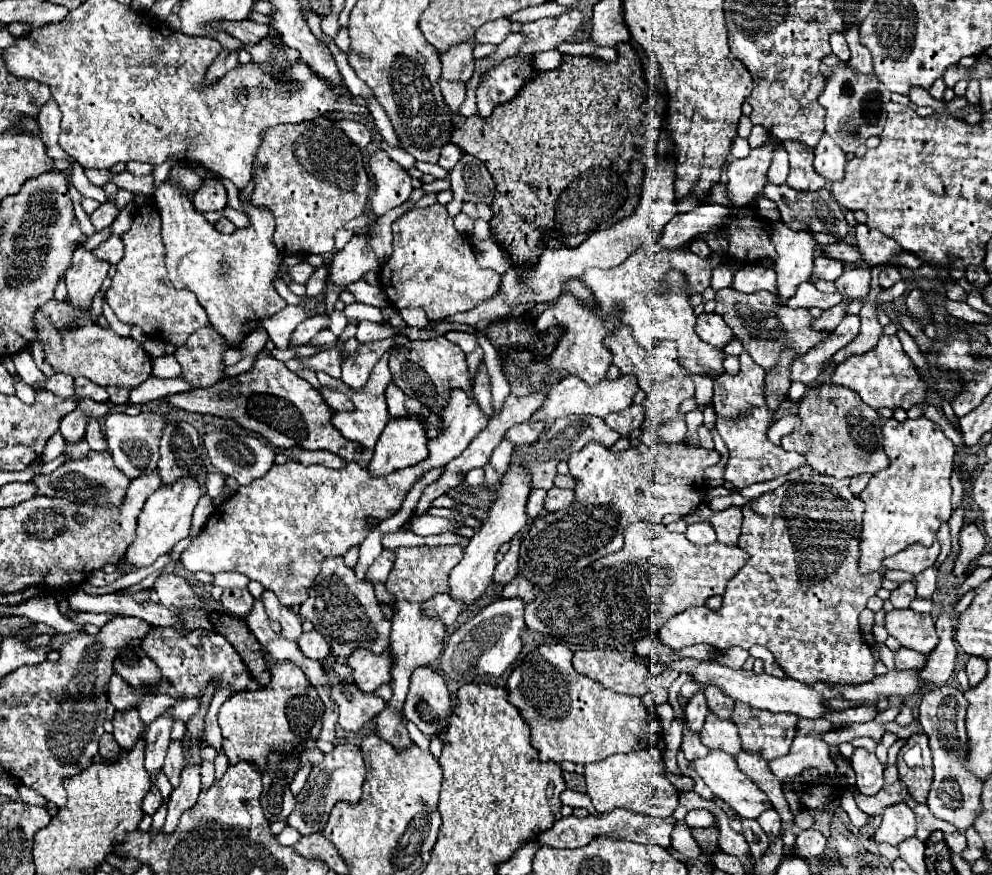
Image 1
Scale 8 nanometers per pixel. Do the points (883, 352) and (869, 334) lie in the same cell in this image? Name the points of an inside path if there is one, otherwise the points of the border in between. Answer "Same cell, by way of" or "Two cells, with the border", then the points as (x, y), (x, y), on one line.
Two cells, with the border (837, 365), (846, 361), (848, 357), (863, 355), (868, 351), (872, 351), (883, 335)

